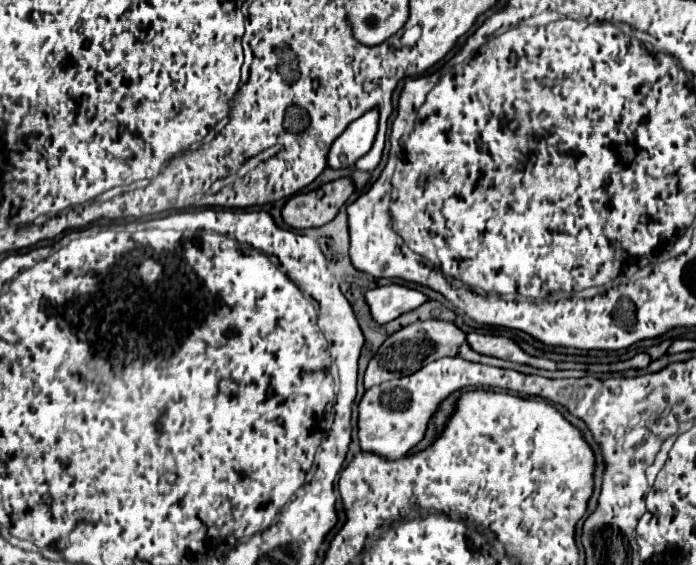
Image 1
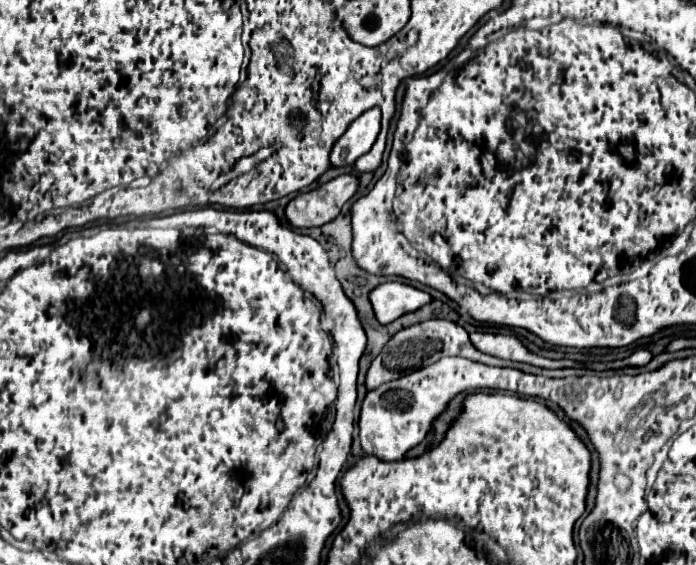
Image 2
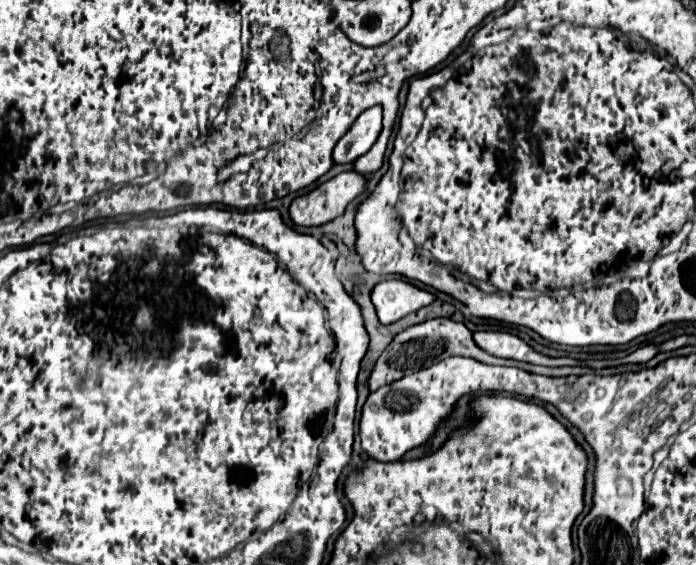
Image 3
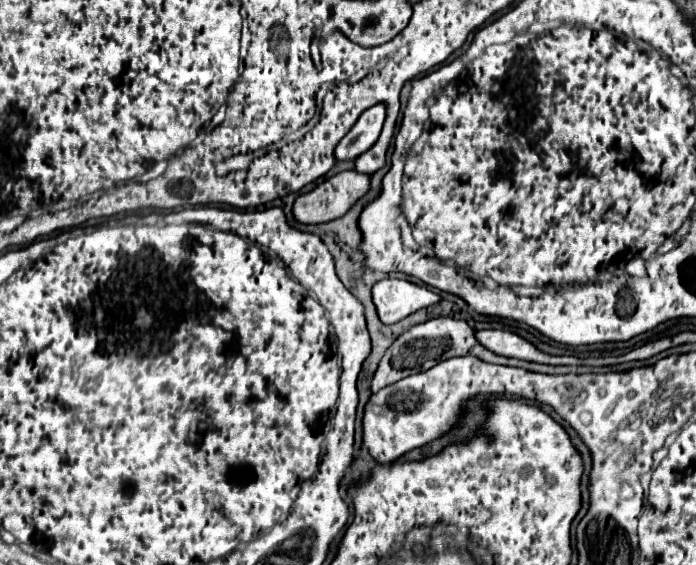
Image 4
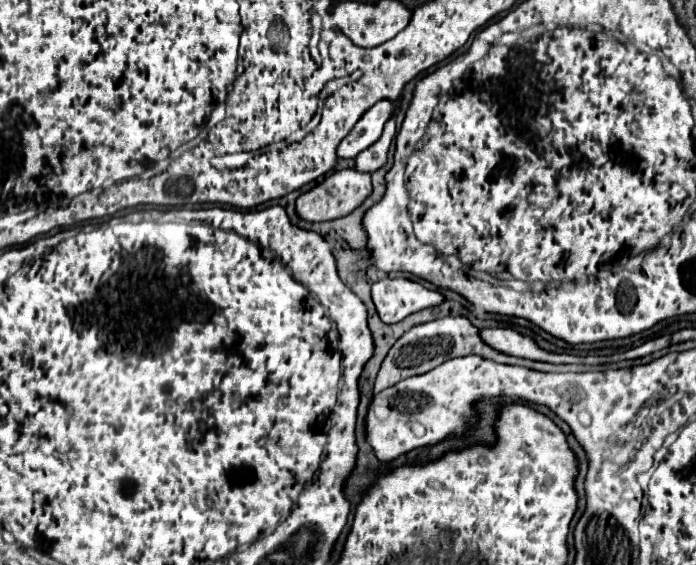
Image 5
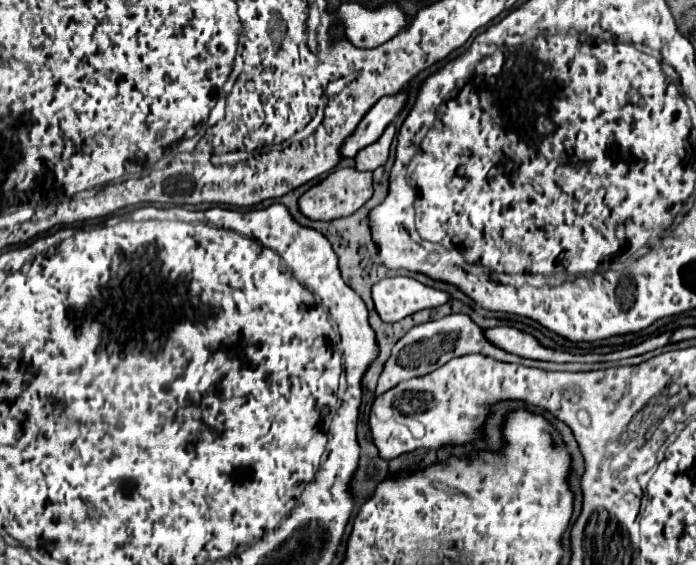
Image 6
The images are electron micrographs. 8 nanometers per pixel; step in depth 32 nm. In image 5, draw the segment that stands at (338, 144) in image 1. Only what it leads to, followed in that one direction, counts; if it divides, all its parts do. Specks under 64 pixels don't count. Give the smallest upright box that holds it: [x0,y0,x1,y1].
[338,100,400,158]

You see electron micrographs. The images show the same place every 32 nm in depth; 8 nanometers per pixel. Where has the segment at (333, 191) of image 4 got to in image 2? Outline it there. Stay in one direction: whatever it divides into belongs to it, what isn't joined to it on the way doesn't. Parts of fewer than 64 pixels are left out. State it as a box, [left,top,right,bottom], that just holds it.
[286,174,360,228]

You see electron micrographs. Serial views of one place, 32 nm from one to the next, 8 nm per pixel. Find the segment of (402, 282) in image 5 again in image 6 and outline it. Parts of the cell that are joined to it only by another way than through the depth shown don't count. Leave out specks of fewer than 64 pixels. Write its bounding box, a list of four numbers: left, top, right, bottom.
[372,278,450,322]

